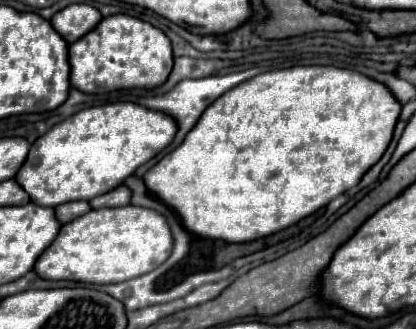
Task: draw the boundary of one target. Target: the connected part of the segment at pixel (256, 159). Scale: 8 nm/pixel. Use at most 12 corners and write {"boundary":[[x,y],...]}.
{"boundary":[[297,65],[213,101],[149,193],[205,239],[355,187],[399,103]]}

